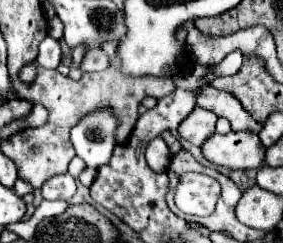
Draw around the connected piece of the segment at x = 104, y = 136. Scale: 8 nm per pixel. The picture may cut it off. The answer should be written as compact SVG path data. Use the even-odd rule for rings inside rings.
M96 111L86 115L72 131L72 145L76 149L76 155L84 159L88 167L98 169L100 165L106 165L110 161L112 149L116 145L114 141L114 129L116 129L114 115L108 111Z

